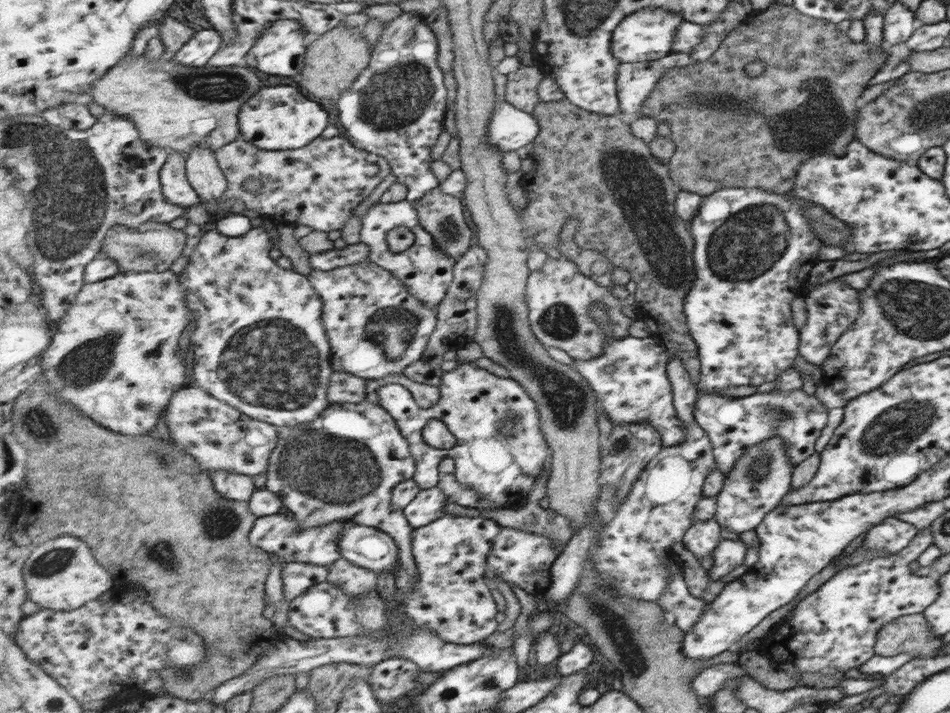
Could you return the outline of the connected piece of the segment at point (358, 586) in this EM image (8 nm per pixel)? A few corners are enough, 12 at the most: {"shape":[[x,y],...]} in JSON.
{"shape":[[343,558],[328,581],[352,598],[379,588],[374,570]]}

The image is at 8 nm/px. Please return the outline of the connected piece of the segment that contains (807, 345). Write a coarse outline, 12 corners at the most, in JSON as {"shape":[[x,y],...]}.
{"shape":[[839,277],[803,295],[801,358],[820,368],[857,320],[861,290]]}

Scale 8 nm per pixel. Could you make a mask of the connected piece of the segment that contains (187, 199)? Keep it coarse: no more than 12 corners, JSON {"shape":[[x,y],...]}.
{"shape":[[183,153],[160,172],[164,195],[183,208],[203,204],[188,179]]}

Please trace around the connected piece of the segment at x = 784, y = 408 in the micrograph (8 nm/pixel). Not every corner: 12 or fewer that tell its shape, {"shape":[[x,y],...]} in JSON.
{"shape":[[701,394],[693,410],[724,475],[781,437],[797,465],[828,411],[814,394]]}

